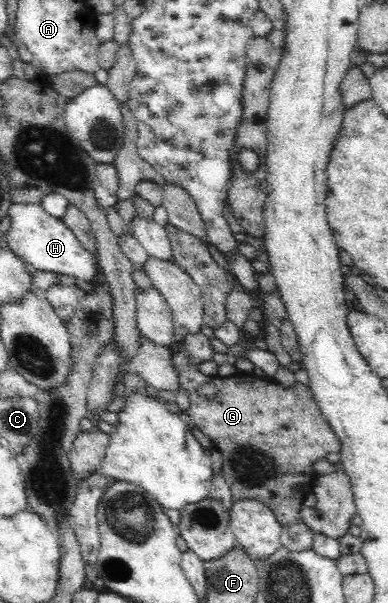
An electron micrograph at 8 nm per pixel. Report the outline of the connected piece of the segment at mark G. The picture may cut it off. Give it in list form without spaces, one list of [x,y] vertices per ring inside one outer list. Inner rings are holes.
[[[175,347],[172,353],[171,363],[177,372],[180,388],[189,396],[189,407],[185,413],[222,453],[222,474],[231,487],[234,501],[255,500],[265,505],[275,514],[283,528],[293,523],[304,523],[301,503],[307,495],[314,492],[318,476],[315,471],[316,465],[328,453],[339,451],[339,440],[321,416],[315,400],[311,397],[309,386],[297,383],[291,389],[285,389],[273,380],[264,379],[253,372],[237,371],[231,376],[205,376],[187,352]],[[207,383],[213,383],[217,387],[217,393],[213,397],[205,397],[199,391],[201,385]]]

